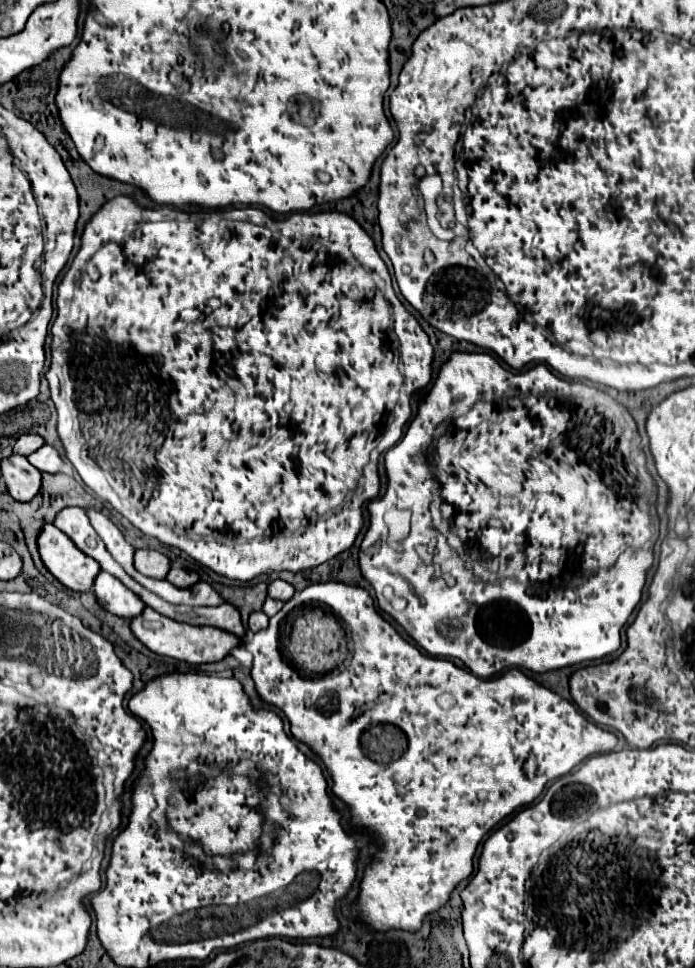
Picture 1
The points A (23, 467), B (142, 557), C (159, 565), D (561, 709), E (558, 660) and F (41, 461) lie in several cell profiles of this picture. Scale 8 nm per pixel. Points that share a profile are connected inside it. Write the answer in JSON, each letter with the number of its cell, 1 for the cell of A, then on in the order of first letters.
{"A":1,"B":2,"C":2,"D":3,"E":4,"F":5}

